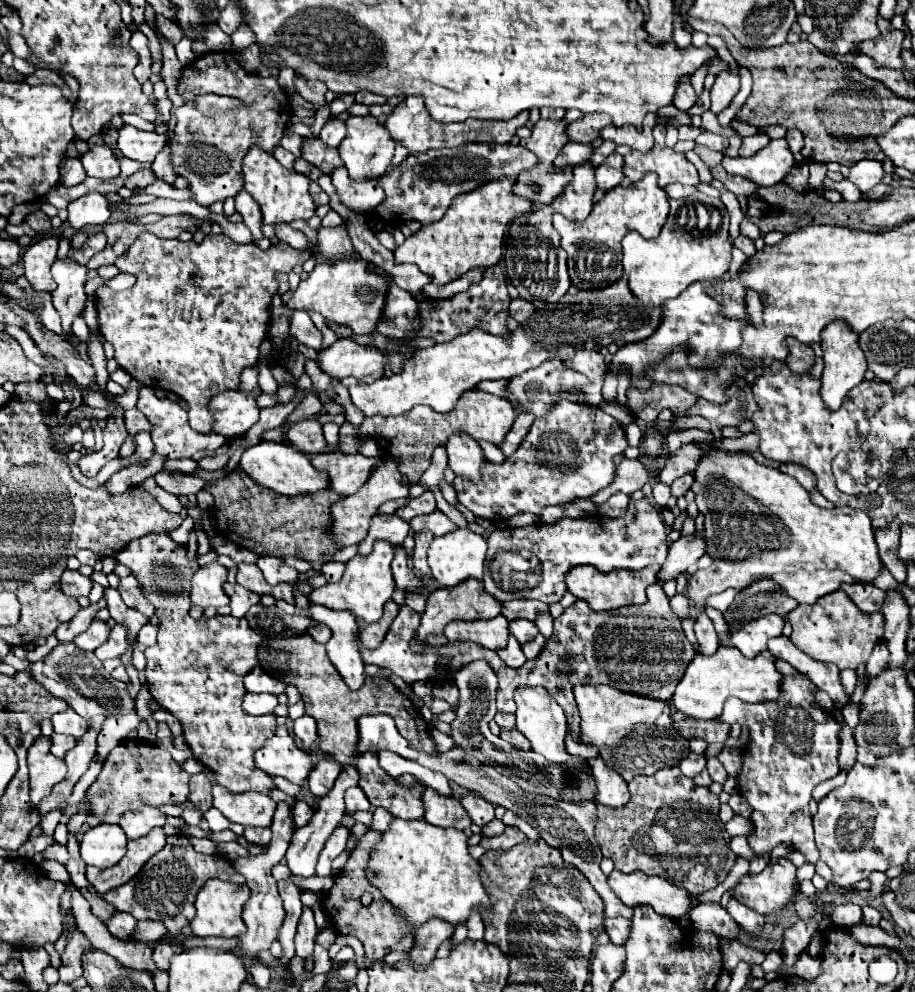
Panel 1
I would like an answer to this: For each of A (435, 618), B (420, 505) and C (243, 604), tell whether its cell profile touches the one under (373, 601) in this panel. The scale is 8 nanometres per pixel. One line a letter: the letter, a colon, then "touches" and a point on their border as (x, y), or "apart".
A: apart
B: apart
C: apart

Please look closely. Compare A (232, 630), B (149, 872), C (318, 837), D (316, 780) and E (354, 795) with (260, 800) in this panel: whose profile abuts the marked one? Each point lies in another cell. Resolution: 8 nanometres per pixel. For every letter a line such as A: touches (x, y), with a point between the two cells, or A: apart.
A: touches (229, 790)
B: apart
C: apart
D: apart
E: apart

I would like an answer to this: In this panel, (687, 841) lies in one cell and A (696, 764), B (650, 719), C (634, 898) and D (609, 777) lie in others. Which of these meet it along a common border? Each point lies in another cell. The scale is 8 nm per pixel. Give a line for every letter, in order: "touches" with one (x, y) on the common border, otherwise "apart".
A: touches (682, 773)
B: touches (653, 773)
C: touches (654, 875)
D: touches (618, 807)

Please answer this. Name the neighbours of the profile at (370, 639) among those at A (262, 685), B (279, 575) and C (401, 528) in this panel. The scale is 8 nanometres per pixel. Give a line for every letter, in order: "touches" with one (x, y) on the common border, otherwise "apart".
A: apart
B: apart
C: apart

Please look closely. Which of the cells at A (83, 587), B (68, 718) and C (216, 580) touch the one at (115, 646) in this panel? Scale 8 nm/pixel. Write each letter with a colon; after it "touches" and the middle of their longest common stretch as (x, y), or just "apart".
A: apart
B: apart
C: apart

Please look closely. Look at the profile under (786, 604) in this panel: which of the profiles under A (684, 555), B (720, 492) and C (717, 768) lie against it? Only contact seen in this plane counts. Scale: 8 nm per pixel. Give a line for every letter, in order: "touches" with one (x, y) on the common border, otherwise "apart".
A: apart
B: touches (747, 587)
C: apart

